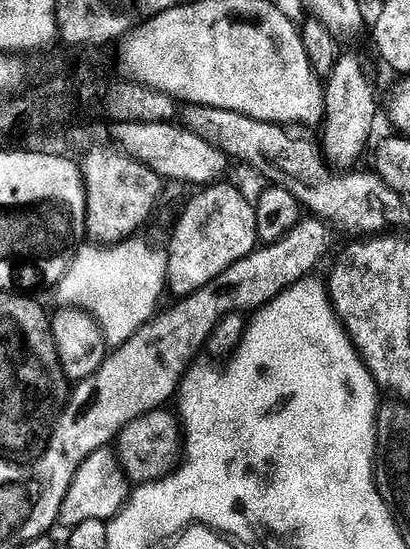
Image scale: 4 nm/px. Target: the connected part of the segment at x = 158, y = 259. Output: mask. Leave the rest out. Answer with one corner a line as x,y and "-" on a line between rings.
95,149
89,150
88,157
82,161
87,201
86,237
100,245
118,244
115,247
79,246
60,290
67,304
89,312
100,328
107,332
133,333
142,324
150,322
159,310
158,298
168,287
166,255
149,247
142,239
126,238
149,219
164,181
154,170
129,155
117,150

